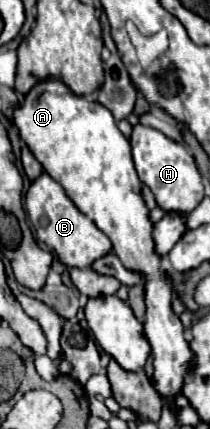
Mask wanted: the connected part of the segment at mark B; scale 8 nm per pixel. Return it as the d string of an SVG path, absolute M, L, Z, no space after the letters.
M42 172L28 188L26 198L24 198L24 208L30 218L32 228L36 238L46 244L50 250L54 250L60 258L62 264L66 266L76 266L76 268L88 268L92 266L94 260L102 258L112 250L112 242L104 232L96 228L92 220L88 220L76 206L74 202L66 196L64 188L50 178L46 172Z

